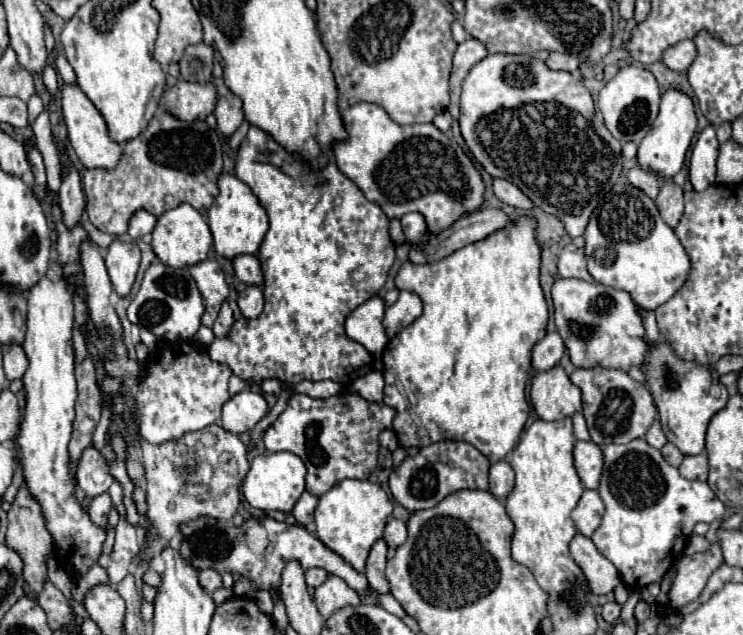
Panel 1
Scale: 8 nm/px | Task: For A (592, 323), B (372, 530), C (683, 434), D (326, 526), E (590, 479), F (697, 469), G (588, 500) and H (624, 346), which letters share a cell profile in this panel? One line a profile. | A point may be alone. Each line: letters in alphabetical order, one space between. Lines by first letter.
A H
B D
C
E
F
G

